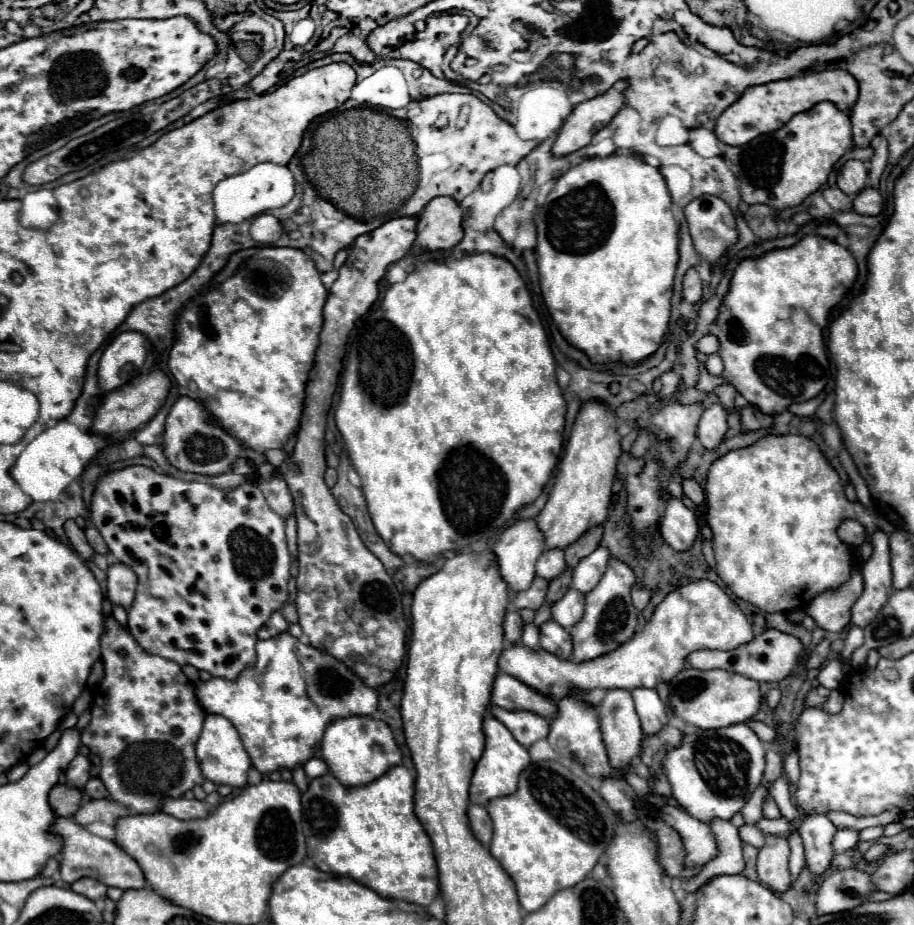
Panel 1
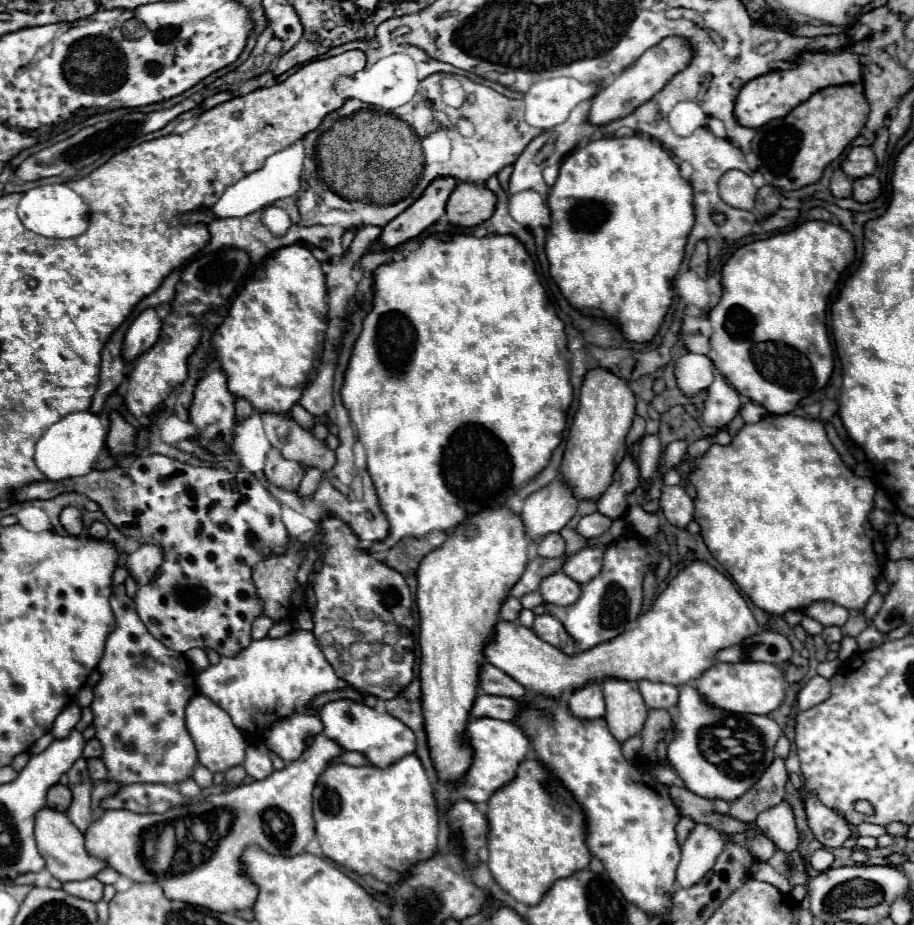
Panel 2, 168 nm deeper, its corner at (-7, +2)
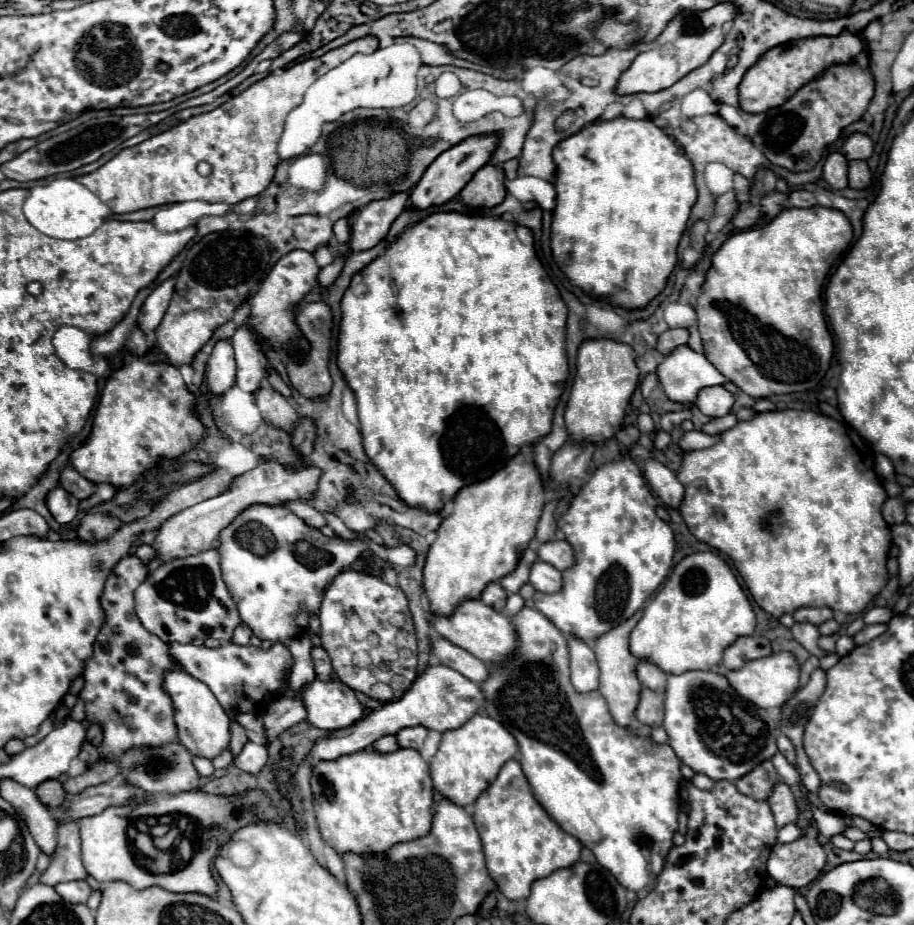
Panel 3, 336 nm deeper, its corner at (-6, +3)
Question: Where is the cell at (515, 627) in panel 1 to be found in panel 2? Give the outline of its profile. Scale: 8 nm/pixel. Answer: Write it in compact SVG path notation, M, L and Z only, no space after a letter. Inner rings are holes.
M509 595L509 597L501 603L499 617L501 617L501 619L505 619L505 621L517 621L519 611L521 611L521 603L519 603L519 599L515 599L515 597L511 597L511 595Z

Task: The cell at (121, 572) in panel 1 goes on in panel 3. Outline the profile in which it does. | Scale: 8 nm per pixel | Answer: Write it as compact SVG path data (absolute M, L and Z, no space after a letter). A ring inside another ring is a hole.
M262 462L254 470L236 476L226 492L222 492L216 498L208 498L200 504L194 504L172 518L168 518L156 532L156 538L152 542L152 548L156 550L156 558L160 562L172 562L176 558L188 558L198 552L204 552L212 548L220 536L220 532L238 516L242 510L250 508L252 504L268 504L268 506L282 506L290 500L300 500L300 498L310 498L316 490L320 478L318 468L298 468L298 470L288 470L278 462Z

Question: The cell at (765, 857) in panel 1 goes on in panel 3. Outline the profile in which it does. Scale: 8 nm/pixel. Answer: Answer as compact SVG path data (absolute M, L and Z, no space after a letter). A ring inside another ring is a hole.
M780 782L772 796L768 798L768 804L770 804L770 810L774 814L774 822L778 828L786 826L786 824L792 824L798 820L798 806L796 806L796 800L794 800L794 794L792 790L788 788L788 784Z

